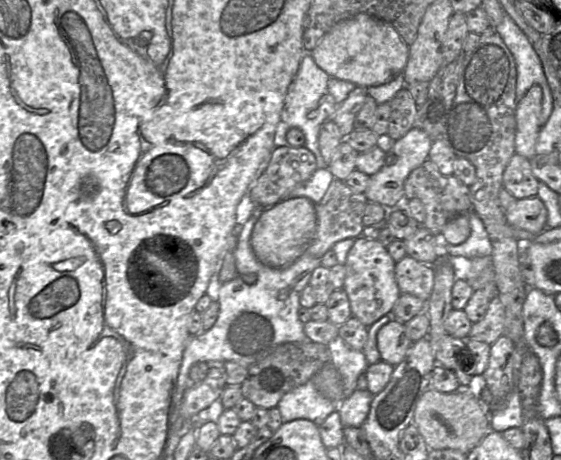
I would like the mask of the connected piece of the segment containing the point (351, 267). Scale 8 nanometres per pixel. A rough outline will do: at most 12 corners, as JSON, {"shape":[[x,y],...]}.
{"shape":[[358,237],[347,254],[353,317],[369,328],[401,293],[395,262],[378,240]]}

